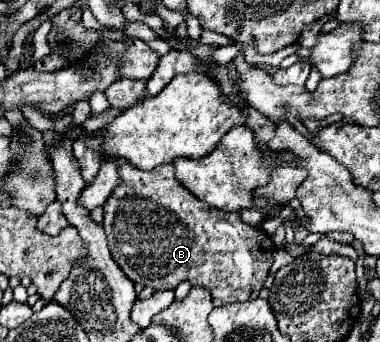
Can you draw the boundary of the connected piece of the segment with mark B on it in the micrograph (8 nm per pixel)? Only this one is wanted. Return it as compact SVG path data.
M115 158L115 164L121 182L103 204L103 228L113 260L131 282L151 286L153 290L175 290L179 282L189 280L193 286L207 288L213 296L215 306L247 302L259 296L273 264L273 242L261 228L253 228L241 222L239 214L235 212L215 210L213 206L207 206L205 202L195 198L187 188L175 182L171 164L161 164L149 172L131 166L123 158Z

